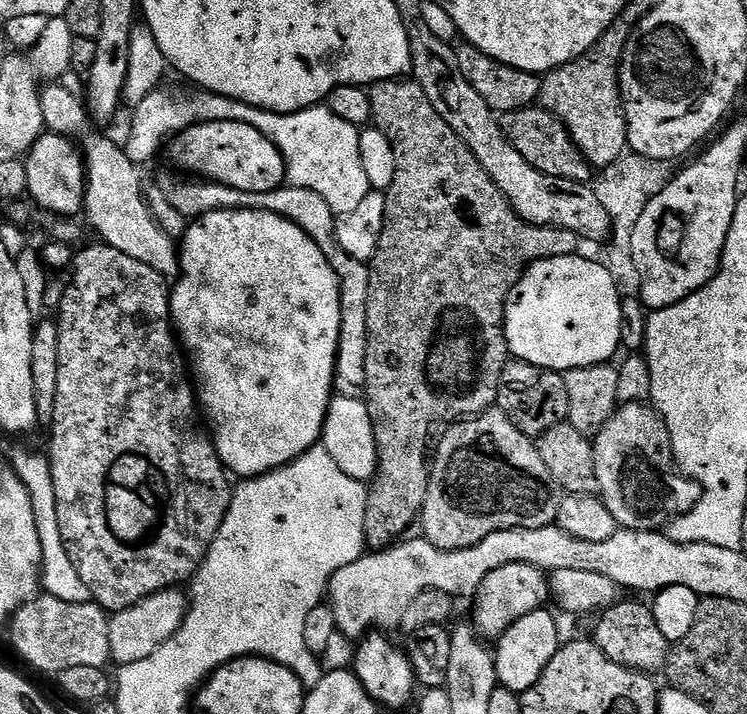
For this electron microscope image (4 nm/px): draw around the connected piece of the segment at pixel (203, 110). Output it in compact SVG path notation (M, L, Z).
M155 90L148 97L143 98L140 104L135 105L133 112L136 113L132 116L132 129L128 132L128 144L123 145L124 152L130 158L130 162L134 162L138 166L145 166L144 164L150 163L159 152L161 155L162 149L176 133L195 124L218 122L219 120L242 122L254 126L254 130L266 134L266 138L270 138L270 142L274 142L274 146L278 146L278 150L284 159L284 175L291 187L314 190L314 194L322 194L322 198L326 198L330 210L335 212L337 216L350 214L350 210L355 210L361 204L362 198L366 198L366 194L370 189L366 182L366 173L362 170L361 129L350 122L342 122L342 118L338 118L338 114L331 112L328 107L317 106L307 108L301 112L282 114L281 112L255 108L249 104L243 104L237 100L231 100L225 96L203 90L188 90L192 92L162 91Z

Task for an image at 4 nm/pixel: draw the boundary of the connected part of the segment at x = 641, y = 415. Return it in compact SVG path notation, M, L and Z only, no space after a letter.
M647 403L620 404L613 416L605 422L604 428L592 440L592 449L594 450L594 471L598 473L598 486L600 487L598 495L604 501L606 510L610 510L610 514L614 514L616 523L621 529L629 528L635 532L659 532L667 529L668 525L679 516L686 515L700 500L699 487L694 486L693 481L689 480L683 472L677 469L676 461L672 458L672 439L670 438L670 430L666 426L666 422L660 417L660 413Z

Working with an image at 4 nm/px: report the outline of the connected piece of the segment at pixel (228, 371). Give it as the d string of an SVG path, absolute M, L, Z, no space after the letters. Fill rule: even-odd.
M227 208L214 210L210 214L193 219L187 225L183 239L179 241L180 274L171 289L172 323L178 333L179 343L190 361L190 372L194 377L194 387L199 407L203 415L212 419L216 453L229 473L237 472L240 478L264 476L275 468L286 466L321 443L324 435L324 419L328 413L328 403L334 395L336 382L336 355L342 330L342 302L338 274L330 266L326 254L299 228L293 220L257 208Z

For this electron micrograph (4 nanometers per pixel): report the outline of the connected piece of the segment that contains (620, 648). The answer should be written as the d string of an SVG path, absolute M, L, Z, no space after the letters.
M621 599L599 613L597 620L600 621L596 624L594 642L600 647L602 654L610 658L610 662L618 662L618 666L649 674L663 673L667 669L670 645L662 635L662 630L658 630L658 622L654 622L654 614L647 603Z

